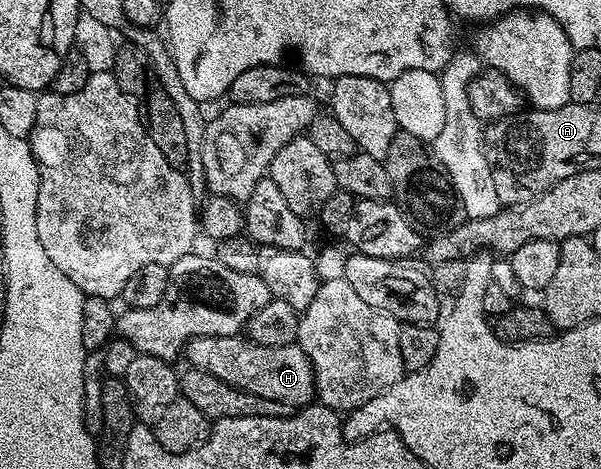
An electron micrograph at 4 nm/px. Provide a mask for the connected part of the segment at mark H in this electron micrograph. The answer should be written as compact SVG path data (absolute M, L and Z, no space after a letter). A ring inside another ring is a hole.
M240 334L227 337L195 337L184 349L183 359L194 371L211 373L219 381L231 385L240 391L251 393L255 397L267 397L267 401L279 401L283 405L291 405L295 409L310 406L315 399L313 386L313 366L299 346L292 347L268 347L258 343L246 341Z

